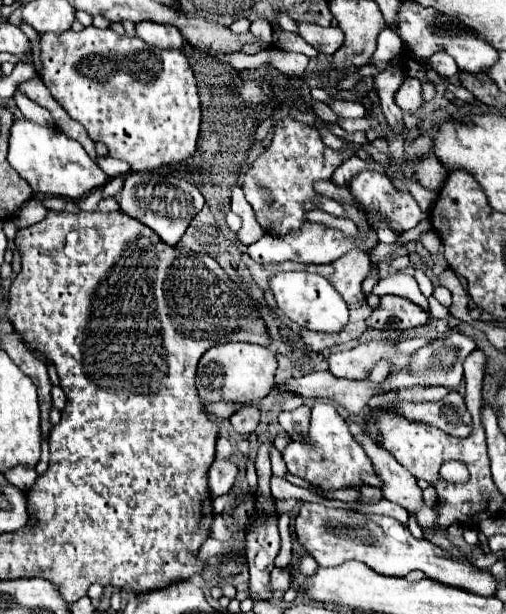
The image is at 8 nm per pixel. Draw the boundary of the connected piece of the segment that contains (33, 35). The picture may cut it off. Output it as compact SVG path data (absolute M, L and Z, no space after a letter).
M25 21L21 23L21 31L31 39L32 45L33 45L33 65L37 71L37 73L40 75L40 69L41 69L41 61L40 61L40 36L38 36L37 32L34 29L31 29L31 27L27 27L25 25Z

